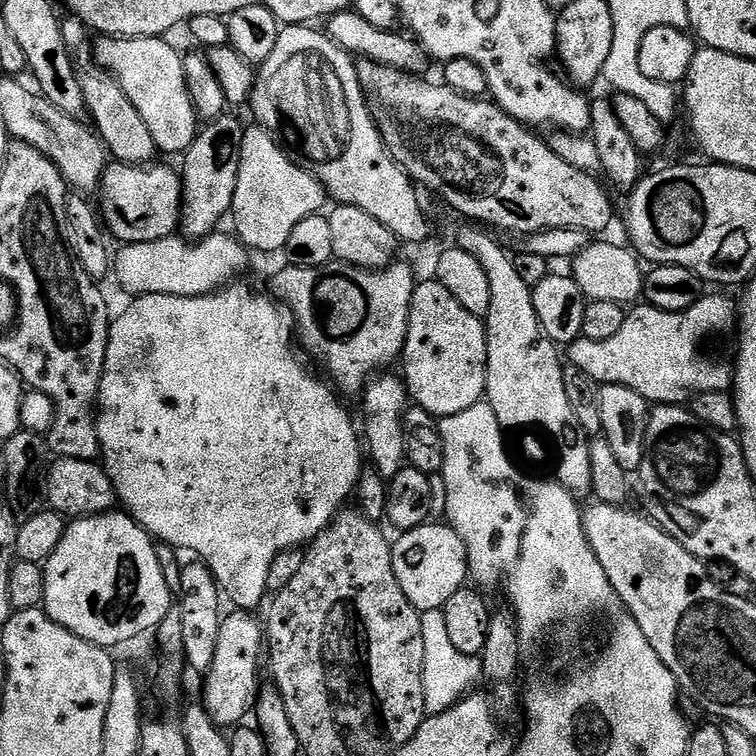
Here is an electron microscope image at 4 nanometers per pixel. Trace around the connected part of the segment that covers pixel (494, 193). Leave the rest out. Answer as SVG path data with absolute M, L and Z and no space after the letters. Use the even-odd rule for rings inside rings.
M362 58L357 61L356 65L360 87L364 91L368 104L368 112L372 115L372 121L376 123L376 129L379 130L384 145L388 148L388 153L396 159L396 163L404 169L404 173L421 189L429 188L430 191L437 192L454 211L461 212L464 218L472 222L479 222L492 230L501 228L504 232L524 232L523 234L544 232L547 228L577 228L578 230L599 234L599 232L604 232L611 226L612 200L604 190L605 185L603 183L600 185L593 173L578 170L574 166L570 166L570 162L562 162L562 158L558 158L558 154L554 154L549 150L543 139L539 140L536 137L539 135L533 129L518 123L513 116L507 116L491 99L463 96L443 82L431 84L428 78L412 76L410 73L400 72L396 68L387 68L372 60Z

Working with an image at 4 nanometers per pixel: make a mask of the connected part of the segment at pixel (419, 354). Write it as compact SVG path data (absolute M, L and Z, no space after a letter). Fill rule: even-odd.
M435 278L417 283L412 295L408 337L402 353L402 379L411 403L431 416L462 414L485 399L488 386L488 334L483 319L458 306L454 294Z

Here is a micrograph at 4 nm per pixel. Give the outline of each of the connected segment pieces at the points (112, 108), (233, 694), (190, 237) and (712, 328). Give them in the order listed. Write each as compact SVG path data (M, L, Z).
M65 19L62 23L62 34L66 38L68 52L76 64L78 82L82 82L82 88L78 91L79 95L84 97L84 104L88 107L89 114L92 115L93 122L91 123L100 140L103 141L113 161L137 166L151 165L157 159L158 149L146 122L142 122L142 114L134 110L134 102L126 98L126 90L122 90L115 76L97 63L94 55L94 40L87 25L80 19L69 19Z
M232 610L220 621L218 647L214 650L214 662L203 677L204 701L202 707L212 723L221 730L232 730L241 723L244 715L253 711L256 697L262 687L260 681L260 651L266 648L266 632L248 610Z
M231 114L207 121L197 131L192 145L183 153L182 202L179 235L189 242L199 242L221 227L220 219L232 210L234 190L238 186L238 162L244 128Z
M704 294L696 304L692 304L684 312L663 312L647 302L636 307L631 309L633 312L629 311L625 315L622 330L618 330L618 334L613 334L611 338L606 338L606 342L594 342L581 336L580 339L567 345L567 363L578 366L578 370L590 374L590 378L594 378L600 385L626 386L642 394L642 398L646 398L656 406L662 404L684 406L707 392L728 392L733 387L734 364L730 359L730 348L728 352L728 343L731 340L733 343L738 332L738 308L733 301L731 304L724 296Z

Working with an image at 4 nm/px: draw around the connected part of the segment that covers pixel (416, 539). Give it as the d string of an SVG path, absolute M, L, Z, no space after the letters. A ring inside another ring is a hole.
M447 522L420 524L405 531L400 538L400 541L392 544L392 561L402 594L406 594L409 602L422 614L443 609L444 604L450 602L460 588L465 587L470 576L468 555L462 538L458 538Z

